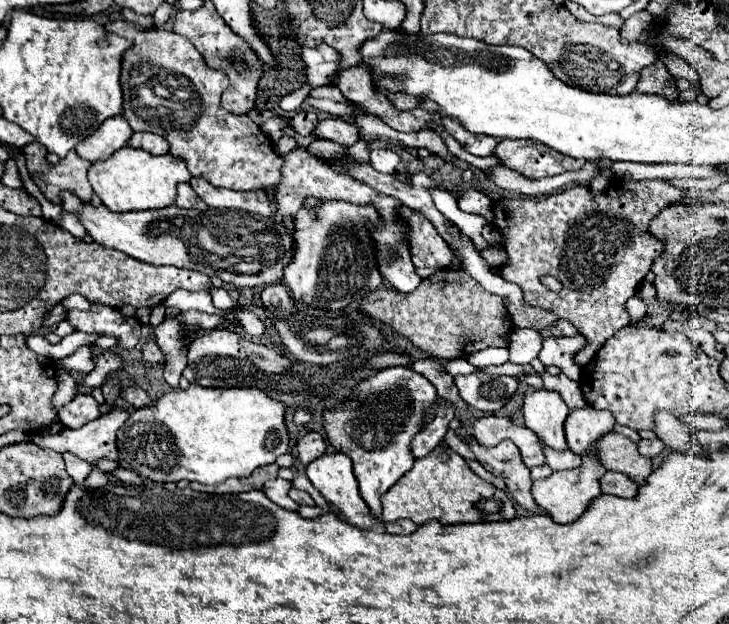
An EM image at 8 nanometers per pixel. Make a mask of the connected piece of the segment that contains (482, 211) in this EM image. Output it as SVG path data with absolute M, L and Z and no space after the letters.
M458 188L458 192L462 194L458 198L458 208L466 213L478 214L484 216L489 224L492 224L494 213L492 212L492 200L484 194L480 194L474 188Z

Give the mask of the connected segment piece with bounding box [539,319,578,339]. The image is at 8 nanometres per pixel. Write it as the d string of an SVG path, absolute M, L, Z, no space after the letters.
M560 319L555 325L541 330L539 333L545 339L551 335L555 337L572 337L577 335L578 331L571 323Z

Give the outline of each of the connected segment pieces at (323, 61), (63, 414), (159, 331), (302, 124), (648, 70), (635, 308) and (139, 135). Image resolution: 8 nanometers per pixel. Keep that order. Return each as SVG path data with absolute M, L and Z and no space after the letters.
M320 44L318 48L302 46L301 58L306 64L306 76L308 77L306 88L329 85L332 78L338 72L340 56L330 48L328 44Z
M76 394L70 404L58 410L58 420L68 428L80 428L98 416L98 402L90 394Z
M166 318L160 326L154 328L158 348L166 356L166 368L164 368L164 380L178 388L178 380L182 376L182 370L186 368L186 340L180 334L180 324L176 318Z
M298 112L292 120L294 120L294 132L300 136L312 134L318 124L318 116L314 112Z
M656 60L654 64L646 66L640 72L640 80L636 86L638 92L648 92L648 94L664 94L670 100L678 100L678 88L674 76L666 70L662 60Z
M632 296L632 298L626 302L626 310L628 310L628 314L630 314L630 320L638 322L638 320L642 320L642 316L646 314L646 304L644 304L644 300L640 300L638 296Z
M134 132L134 136L128 140L128 146L142 148L150 154L168 154L166 140L162 140L162 136L152 132Z

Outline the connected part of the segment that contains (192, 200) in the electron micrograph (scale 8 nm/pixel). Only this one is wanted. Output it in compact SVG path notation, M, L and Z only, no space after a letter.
M178 184L178 196L176 196L176 204L180 208L194 208L198 204L198 196L192 190L190 184Z

